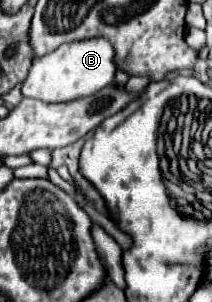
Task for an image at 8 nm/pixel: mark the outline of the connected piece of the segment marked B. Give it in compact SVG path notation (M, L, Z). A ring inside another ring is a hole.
M106 38L68 42L56 48L54 52L32 62L28 78L24 80L22 86L22 94L44 102L68 102L96 94L114 80L114 74L116 74L114 48Z

